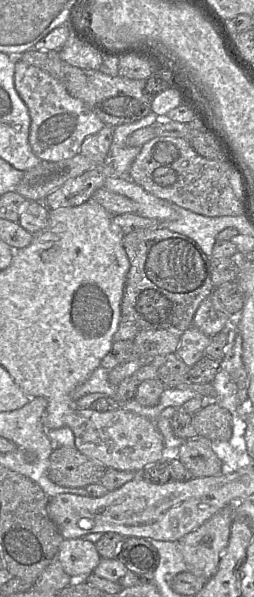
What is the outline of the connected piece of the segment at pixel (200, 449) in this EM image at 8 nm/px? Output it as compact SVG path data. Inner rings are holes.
M196 440L185 441L179 448L180 460L194 478L217 476L223 463L213 449Z

